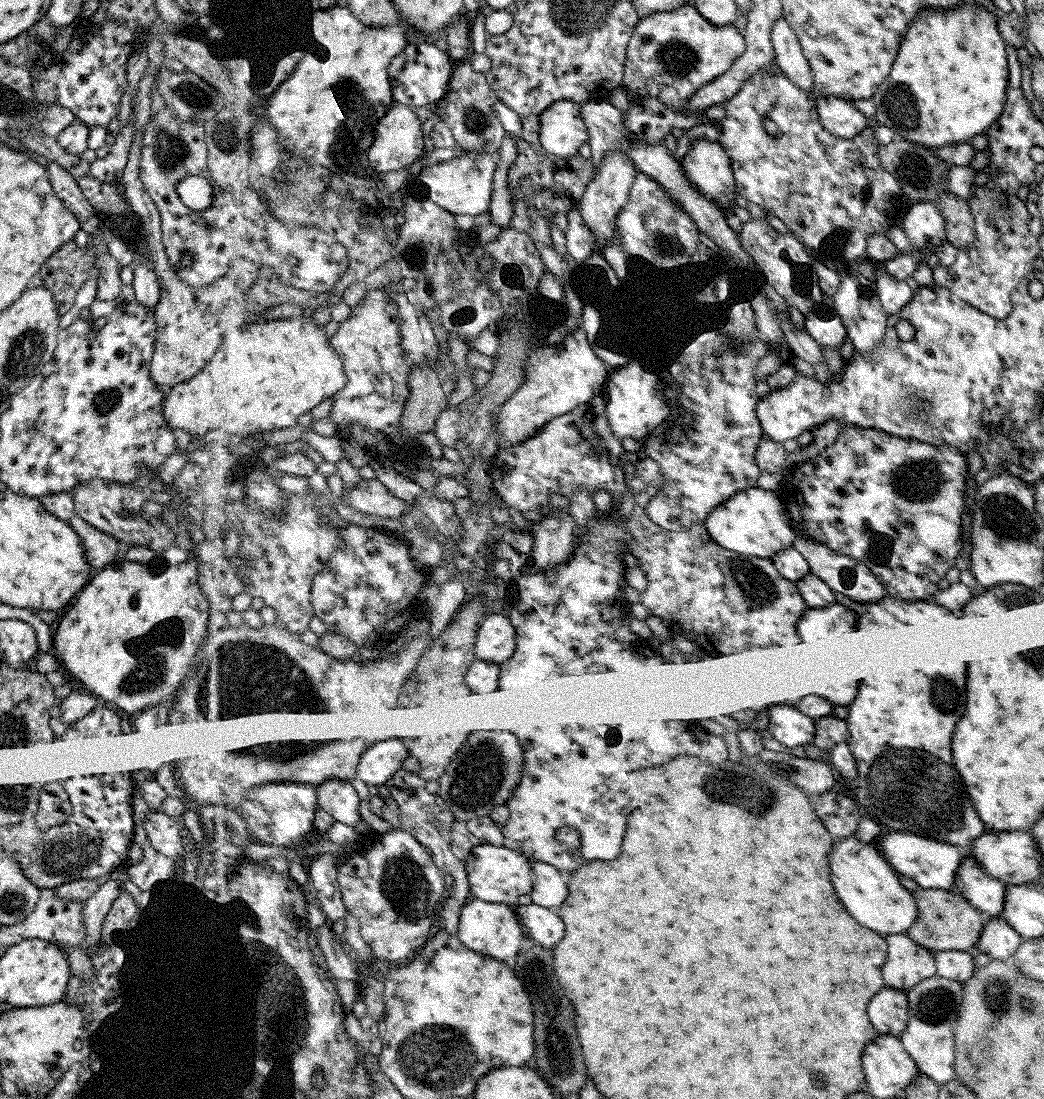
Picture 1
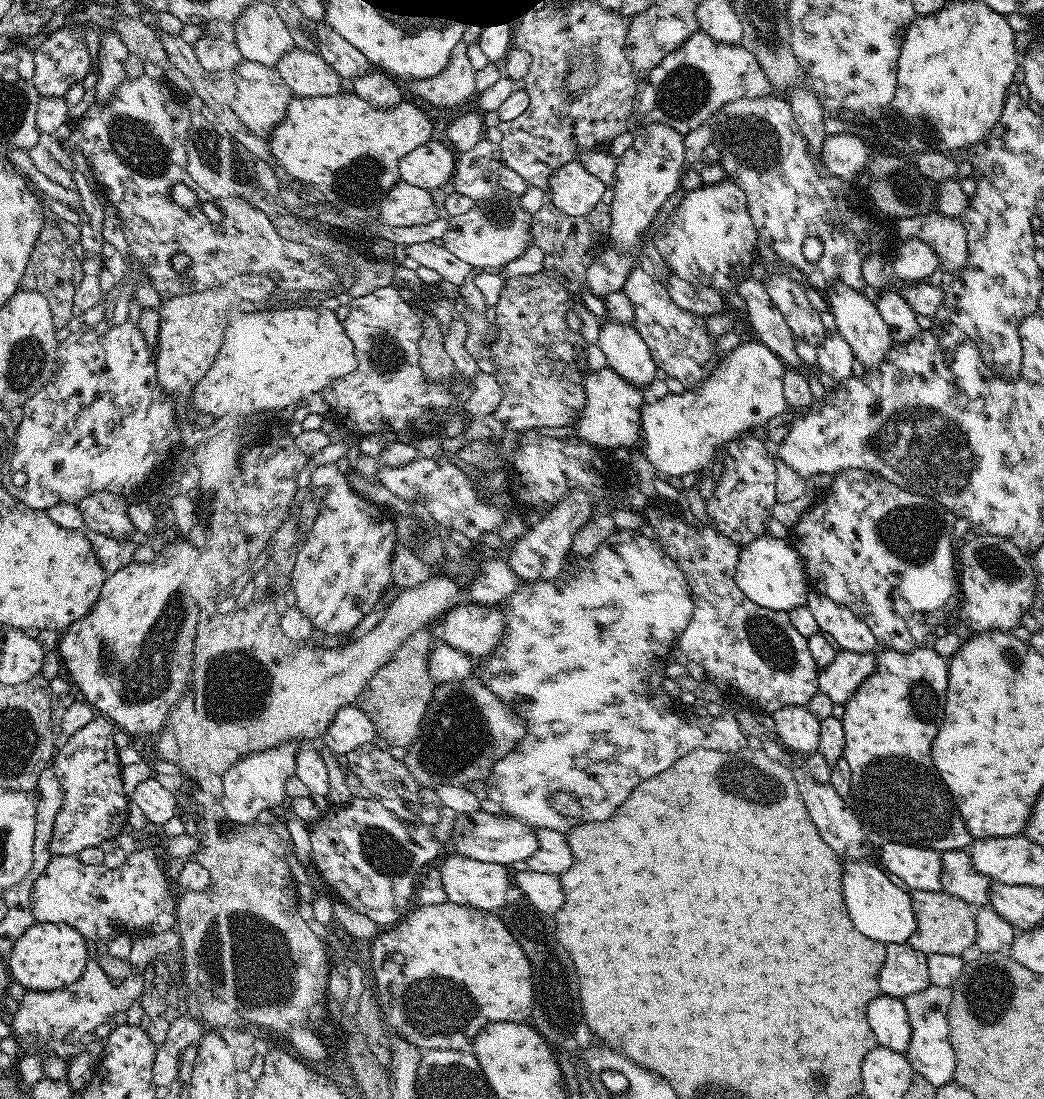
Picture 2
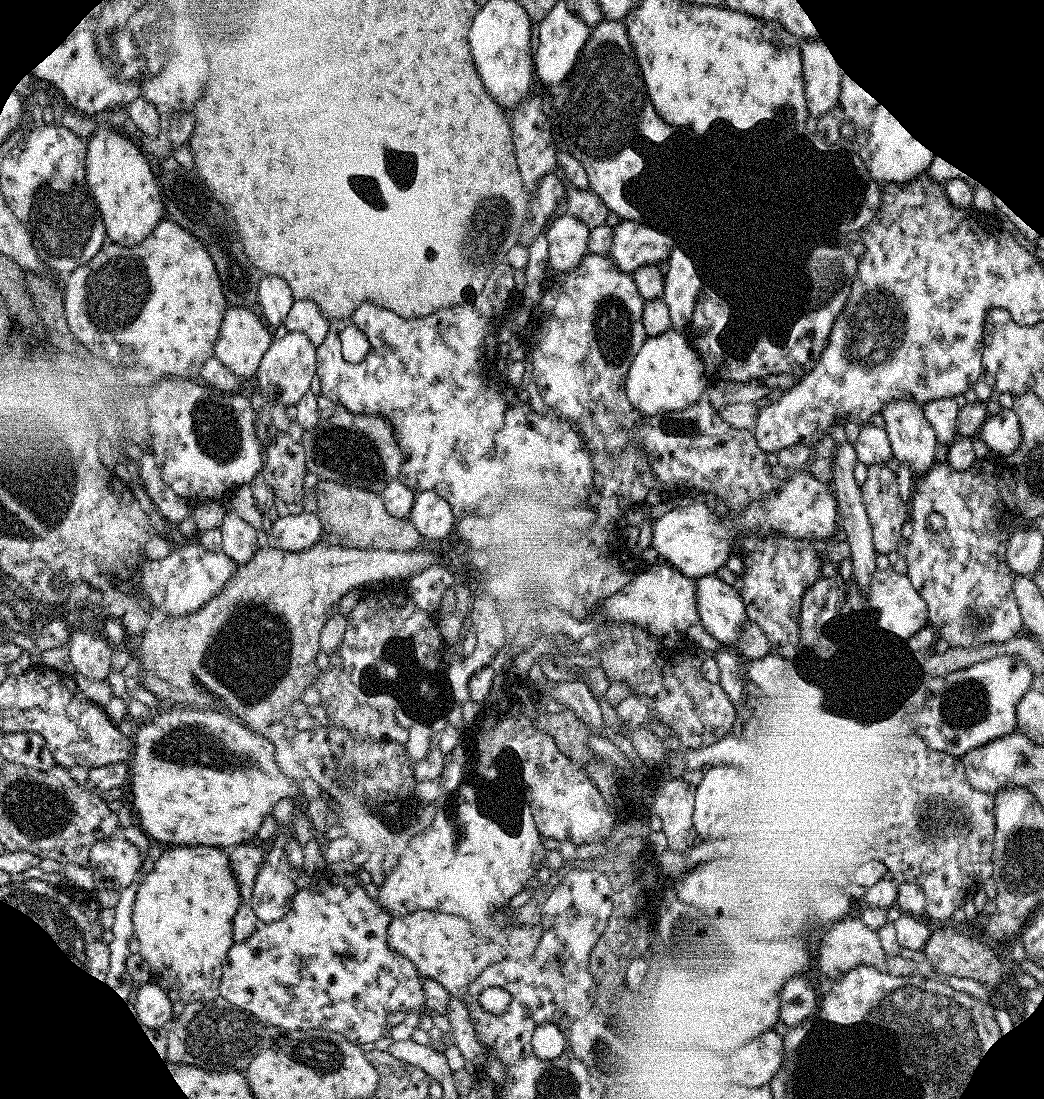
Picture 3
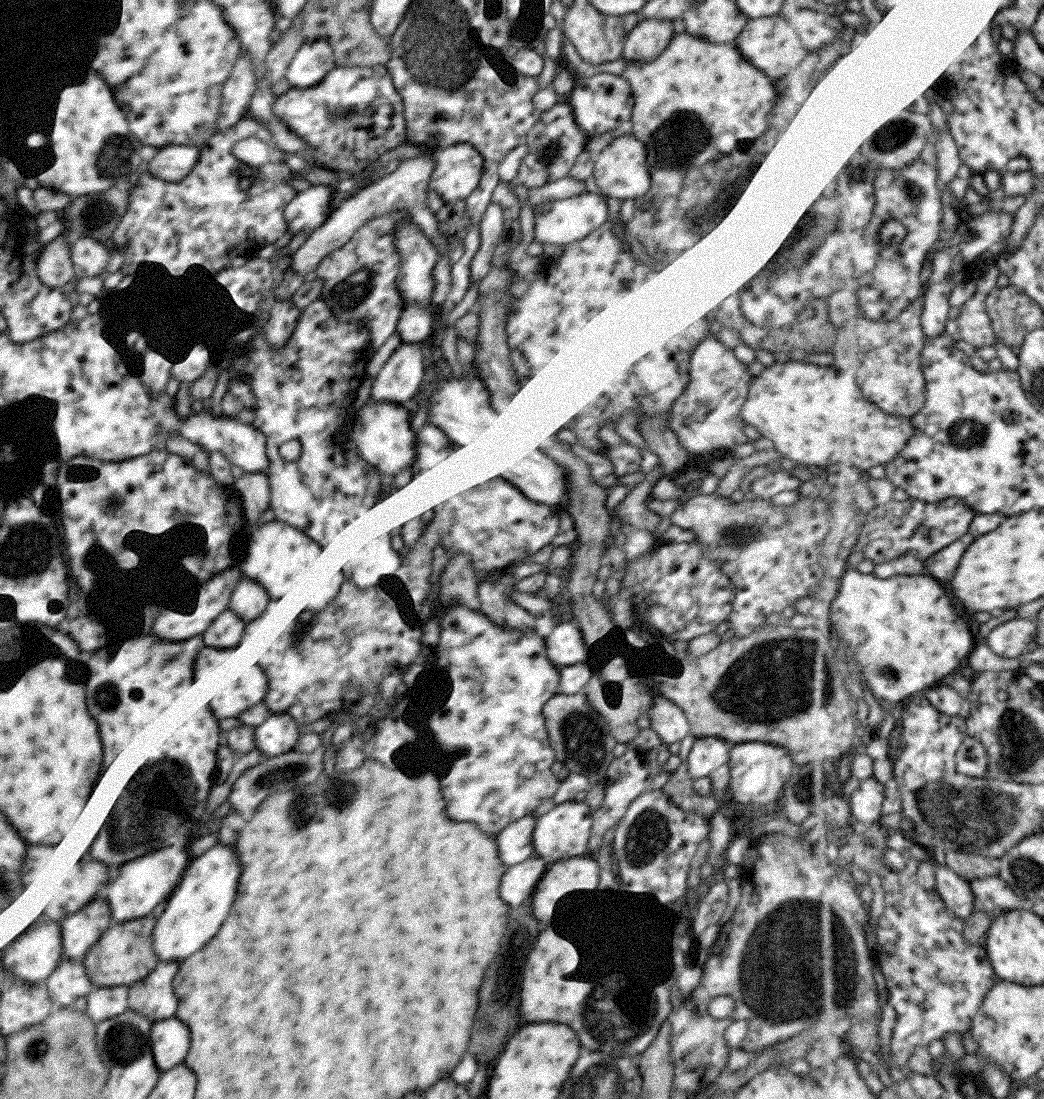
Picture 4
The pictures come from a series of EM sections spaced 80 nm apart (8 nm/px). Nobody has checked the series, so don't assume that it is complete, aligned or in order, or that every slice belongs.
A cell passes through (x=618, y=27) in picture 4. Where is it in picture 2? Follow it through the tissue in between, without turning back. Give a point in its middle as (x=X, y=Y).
(x=457, y=85)

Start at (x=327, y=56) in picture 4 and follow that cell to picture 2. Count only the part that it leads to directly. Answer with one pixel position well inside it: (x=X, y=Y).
(x=717, y=16)

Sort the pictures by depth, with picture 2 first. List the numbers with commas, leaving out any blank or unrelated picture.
2, 3, 1, 4

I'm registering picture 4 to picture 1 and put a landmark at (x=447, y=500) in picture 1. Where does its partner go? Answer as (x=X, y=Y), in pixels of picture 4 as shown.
(x=623, y=516)

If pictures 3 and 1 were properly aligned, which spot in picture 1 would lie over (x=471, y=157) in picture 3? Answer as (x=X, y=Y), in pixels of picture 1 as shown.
(x=781, y=846)

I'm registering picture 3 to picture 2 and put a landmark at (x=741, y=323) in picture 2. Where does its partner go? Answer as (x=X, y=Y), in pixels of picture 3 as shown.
(x=834, y=544)

